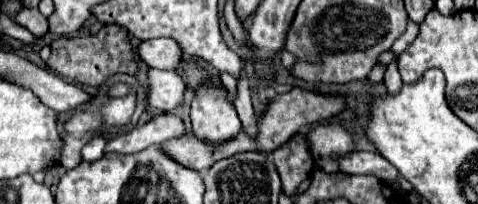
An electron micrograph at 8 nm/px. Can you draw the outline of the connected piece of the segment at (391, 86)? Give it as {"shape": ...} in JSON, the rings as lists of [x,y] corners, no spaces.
{"shape":[[[396,59],[386,67],[384,85],[386,85],[388,93],[398,93],[402,89],[402,79],[400,79],[400,73],[398,73],[398,67],[396,67]]]}

